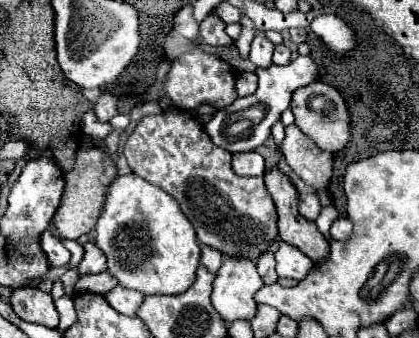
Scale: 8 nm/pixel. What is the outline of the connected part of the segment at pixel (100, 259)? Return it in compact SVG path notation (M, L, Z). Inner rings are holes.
M86 243L84 249L86 249L84 259L76 267L80 271L80 275L86 275L86 273L102 273L102 271L108 269L106 267L106 255L94 243Z

